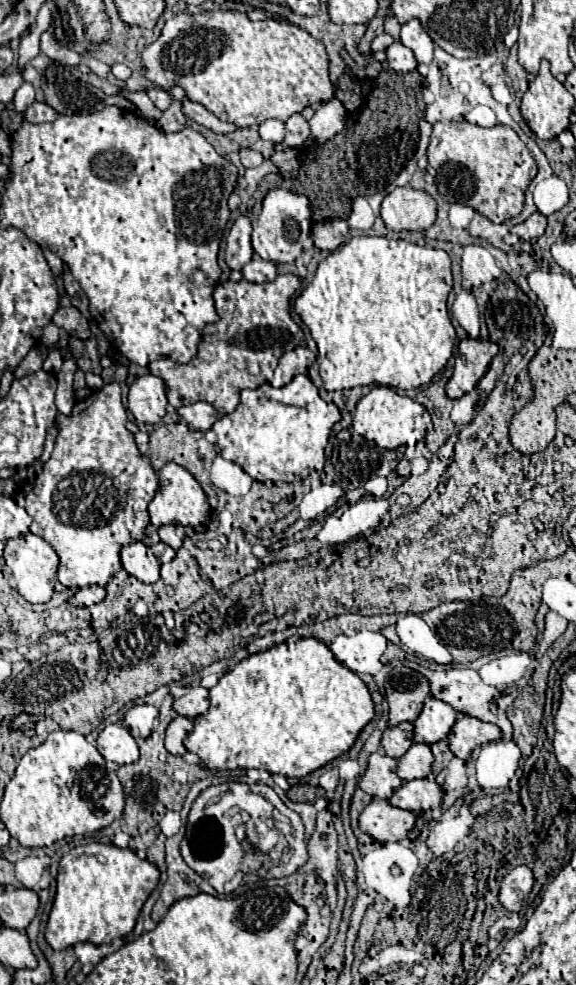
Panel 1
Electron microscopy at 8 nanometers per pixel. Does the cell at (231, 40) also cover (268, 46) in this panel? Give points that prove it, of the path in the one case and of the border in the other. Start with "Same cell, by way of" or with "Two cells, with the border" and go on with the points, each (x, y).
Same cell, by way of (255, 49)

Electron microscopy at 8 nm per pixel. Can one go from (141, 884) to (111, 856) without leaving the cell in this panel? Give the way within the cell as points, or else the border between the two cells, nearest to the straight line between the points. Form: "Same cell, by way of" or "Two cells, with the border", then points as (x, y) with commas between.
Same cell, by way of (130, 882), (119, 858)

